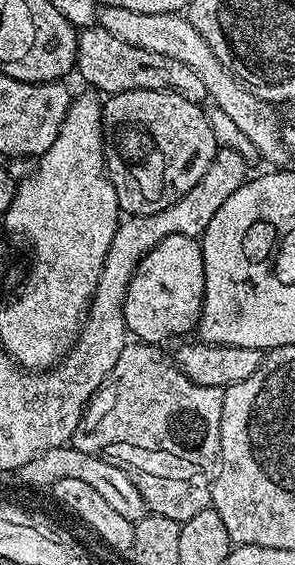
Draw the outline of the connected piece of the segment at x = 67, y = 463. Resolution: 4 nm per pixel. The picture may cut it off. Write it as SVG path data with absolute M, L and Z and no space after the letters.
M73 444L48 448L40 456L36 456L28 464L24 464L20 469L20 476L26 482L31 482L34 486L46 486L52 488L60 480L84 480L93 488L99 496L104 496L124 520L135 523L145 518L148 507L144 496L140 496L140 488L132 484L132 480L116 464L108 464L108 460L100 460L100 456L92 456L88 452L80 452Z

